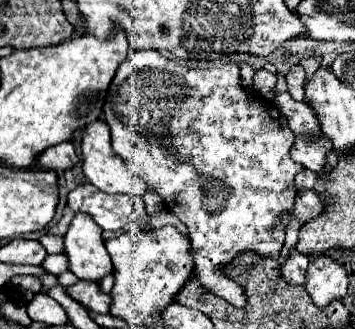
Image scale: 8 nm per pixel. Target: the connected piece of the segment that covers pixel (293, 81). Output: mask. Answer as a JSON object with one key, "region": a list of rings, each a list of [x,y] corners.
{"region":[[[301,64],[291,66],[291,70],[287,74],[287,86],[289,86],[289,94],[297,102],[307,102],[307,98],[305,98],[305,70],[301,68]]]}

